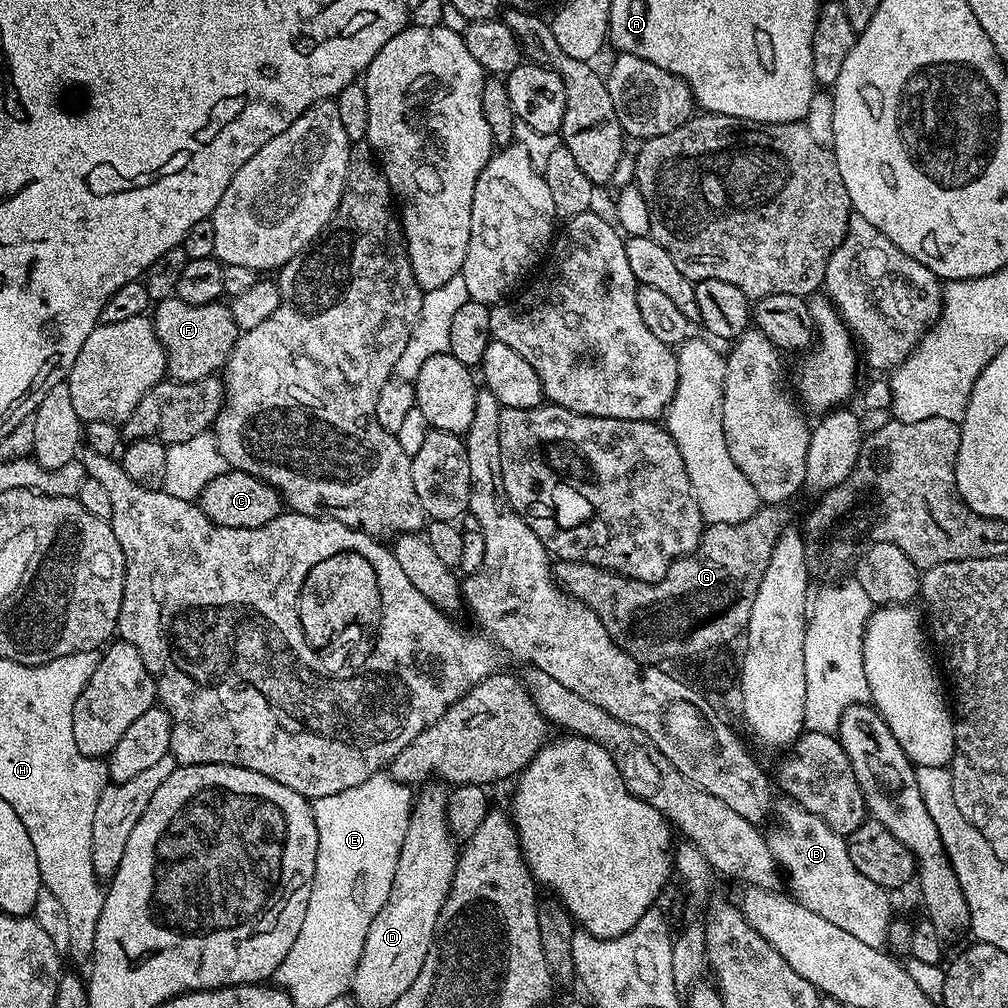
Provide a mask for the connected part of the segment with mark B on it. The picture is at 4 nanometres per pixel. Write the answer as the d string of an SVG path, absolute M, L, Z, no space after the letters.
M784 798L781 801L781 804L779 801L774 808L776 825L773 826L772 833L768 832L766 837L769 850L786 877L786 884L788 880L789 886L792 887L790 892L796 903L806 906L806 910L814 910L814 914L826 918L826 922L834 922L834 926L854 934L858 942L866 942L866 946L884 948L888 942L888 928L894 917L892 904L888 901L889 893L866 878L854 866L850 854L847 853L848 842L845 837L830 830L830 826L826 826L826 822L818 818L818 814L810 814L810 810L803 808L796 800Z

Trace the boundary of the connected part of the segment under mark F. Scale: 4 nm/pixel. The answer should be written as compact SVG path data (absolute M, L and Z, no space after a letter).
M173 294L165 300L155 301L150 319L157 337L165 350L167 375L189 384L207 376L216 376L230 358L241 331L232 321L232 310L227 303L190 306Z

